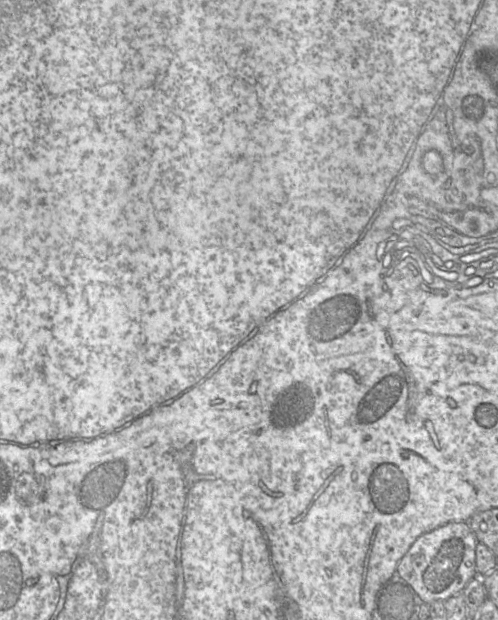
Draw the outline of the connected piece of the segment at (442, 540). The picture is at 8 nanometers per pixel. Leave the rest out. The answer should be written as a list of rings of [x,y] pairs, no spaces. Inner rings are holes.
[[[449,522],[425,532],[411,544],[396,567],[398,574],[427,604],[460,594],[476,571],[478,540],[468,522]]]

